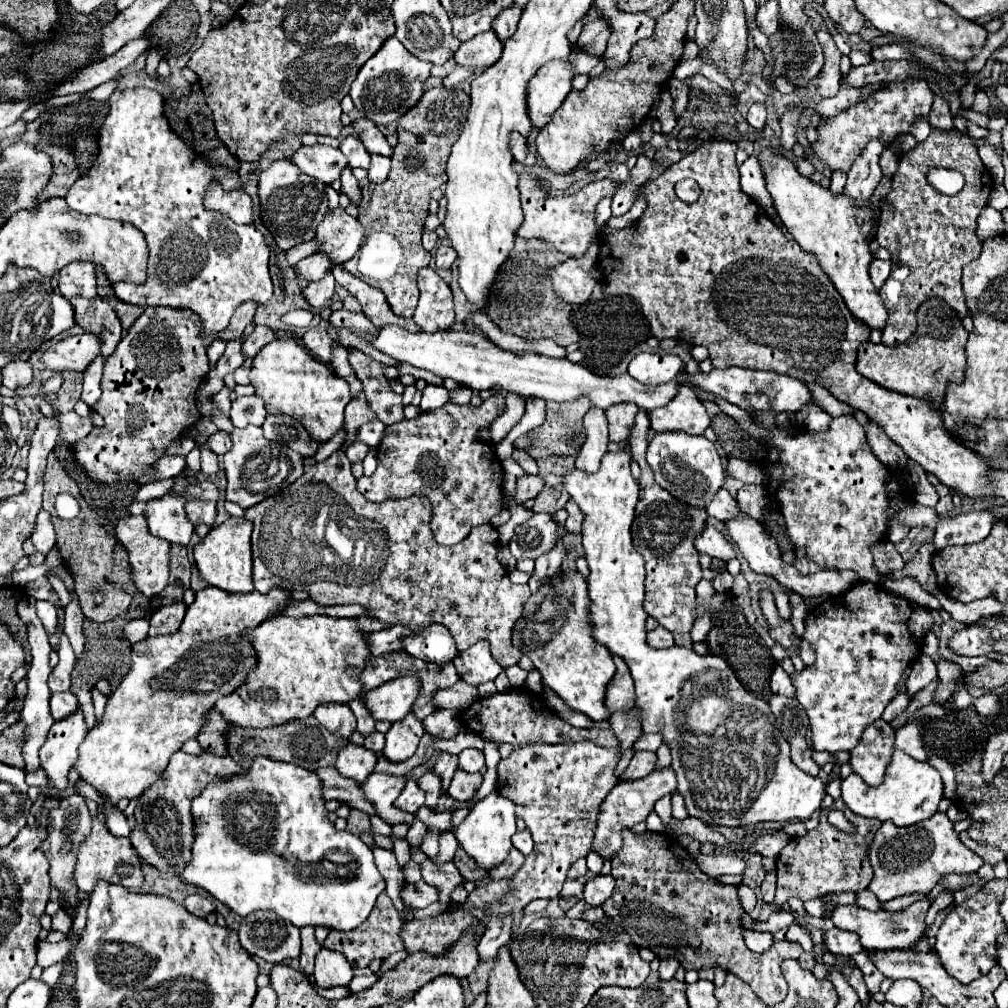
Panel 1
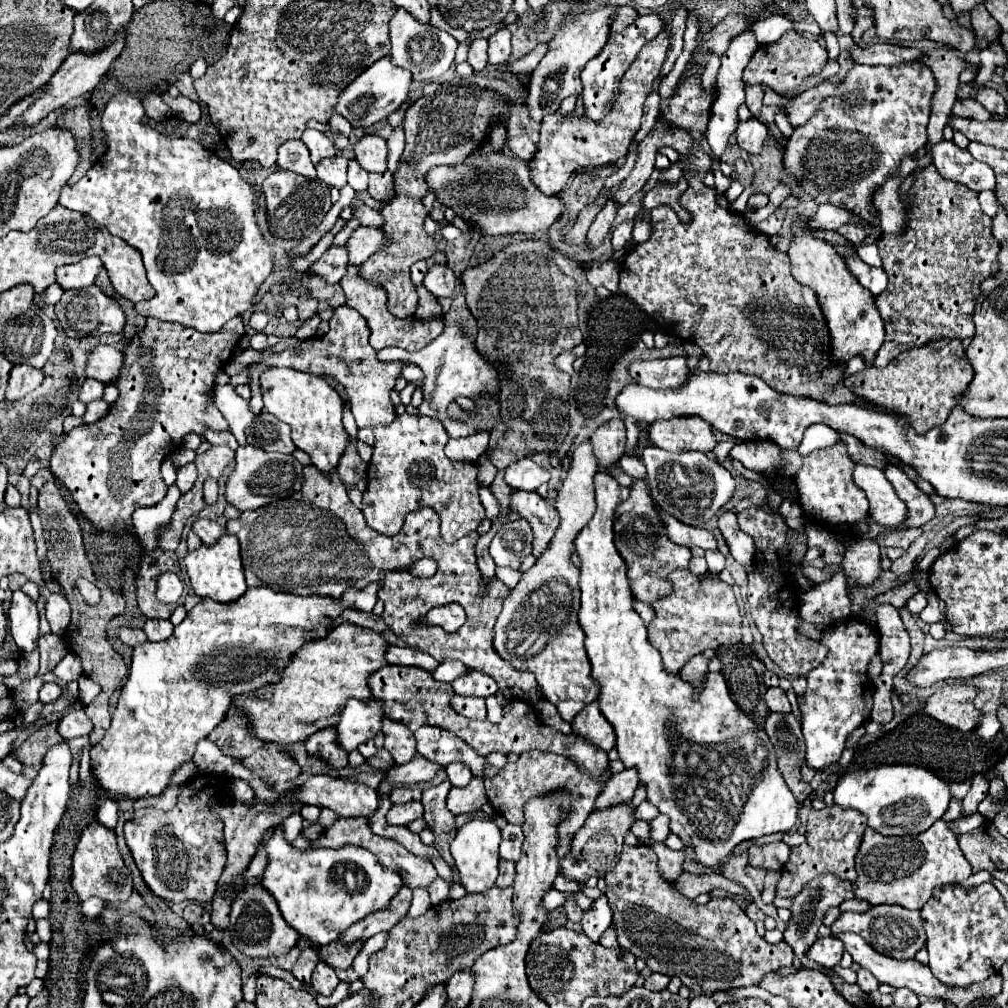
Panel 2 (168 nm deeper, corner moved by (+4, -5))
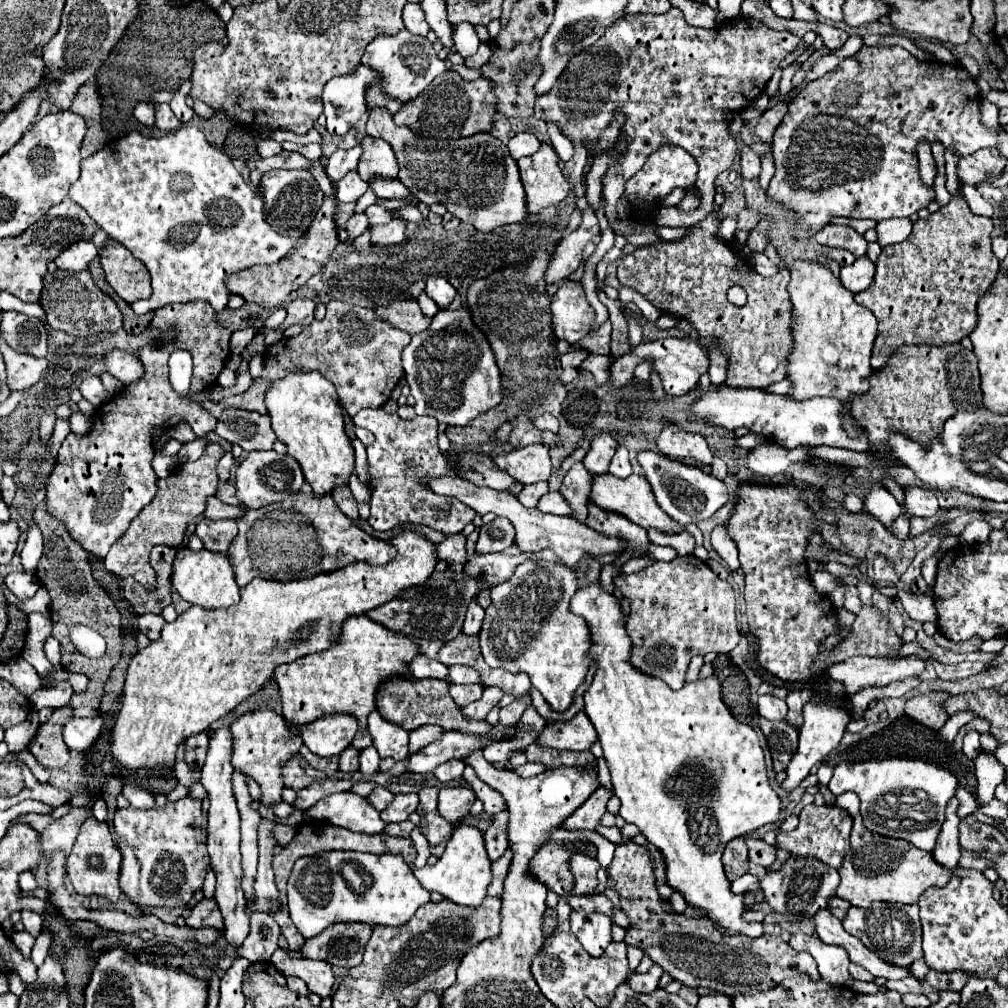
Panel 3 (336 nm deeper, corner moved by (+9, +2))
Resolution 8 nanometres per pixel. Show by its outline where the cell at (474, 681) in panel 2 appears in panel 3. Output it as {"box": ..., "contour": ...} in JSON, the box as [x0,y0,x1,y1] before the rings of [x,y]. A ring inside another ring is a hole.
{"box":[450,685,482,707],"contour":[[[450,685],[450,697],[454,699],[456,707],[466,707],[474,699],[480,699],[482,691],[482,685]]]}

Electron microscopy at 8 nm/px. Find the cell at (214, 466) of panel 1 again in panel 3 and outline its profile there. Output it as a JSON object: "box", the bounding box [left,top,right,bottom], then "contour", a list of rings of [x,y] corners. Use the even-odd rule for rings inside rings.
{"box":[204,497,246,521],"contour":[[[210,497],[206,511],[204,511],[204,517],[212,519],[212,521],[216,521],[216,519],[240,519],[244,513],[246,513],[244,507],[232,507],[232,505],[222,503],[216,497]]]}

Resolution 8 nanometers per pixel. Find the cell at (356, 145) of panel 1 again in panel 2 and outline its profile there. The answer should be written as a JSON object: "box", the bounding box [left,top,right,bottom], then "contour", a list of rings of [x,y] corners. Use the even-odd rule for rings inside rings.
{"box":[347,160,367,192],"contour":[[[349,160],[349,170],[347,170],[347,182],[357,190],[363,192],[367,188],[367,172],[357,164],[357,160]]]}

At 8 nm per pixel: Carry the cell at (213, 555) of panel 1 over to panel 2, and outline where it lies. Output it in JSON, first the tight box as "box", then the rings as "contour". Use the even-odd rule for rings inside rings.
{"box":[185,534,245,602],"contour":[[[223,534],[213,546],[201,546],[193,552],[187,552],[185,566],[189,574],[189,582],[201,598],[213,598],[217,602],[233,602],[241,594],[245,594],[245,576],[243,576],[243,564],[241,564],[241,552],[239,552],[239,540],[235,534]]]}

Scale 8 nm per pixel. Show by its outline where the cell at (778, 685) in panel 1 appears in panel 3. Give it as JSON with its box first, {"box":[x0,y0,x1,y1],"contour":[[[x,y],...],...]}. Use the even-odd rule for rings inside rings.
{"box":[758,695,786,721],"contour":[[[760,695],[758,697],[758,713],[768,721],[782,721],[786,719],[786,701],[774,697],[774,695]]]}

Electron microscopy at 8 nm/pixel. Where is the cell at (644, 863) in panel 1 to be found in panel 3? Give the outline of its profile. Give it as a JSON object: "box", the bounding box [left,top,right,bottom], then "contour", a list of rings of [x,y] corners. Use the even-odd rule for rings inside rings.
{"box":[606,843,820,997],"contour":[[[636,843],[618,845],[614,859],[606,869],[620,893],[620,909],[630,917],[632,927],[626,931],[626,945],[638,947],[648,953],[656,965],[660,965],[672,979],[686,987],[708,987],[728,997],[752,995],[756,991],[768,991],[780,985],[788,977],[808,975],[812,981],[820,979],[816,961],[808,953],[796,953],[788,943],[776,935],[762,935],[756,939],[738,935],[722,935],[710,919],[684,917],[672,913],[670,903],[660,899],[654,883],[648,851]]]}

